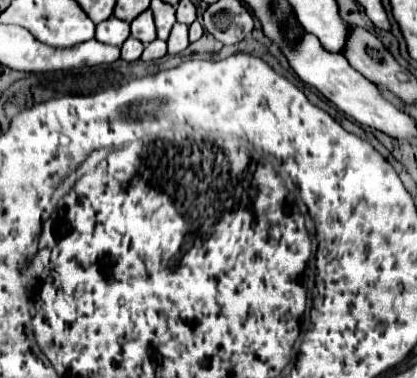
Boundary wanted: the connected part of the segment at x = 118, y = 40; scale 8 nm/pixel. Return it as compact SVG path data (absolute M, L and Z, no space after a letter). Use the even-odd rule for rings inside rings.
M109 17L109 19L105 19L103 23L97 25L95 39L101 41L101 43L109 43L109 45L121 47L127 41L129 35L131 35L131 31L129 31L129 23L127 21L121 21L117 17Z

